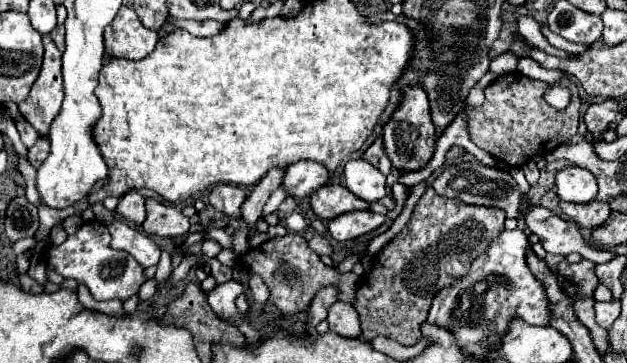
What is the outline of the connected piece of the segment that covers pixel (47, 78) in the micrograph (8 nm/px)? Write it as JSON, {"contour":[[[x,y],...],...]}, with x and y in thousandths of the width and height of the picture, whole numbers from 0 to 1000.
{"contour":[[[69,96],[69,179],[62,196],[46,267],[33,278],[33,317],[65,366],[78,366],[81,333],[91,322],[100,278],[100,218],[97,218],[97,140],[85,118],[81,96]]]}

